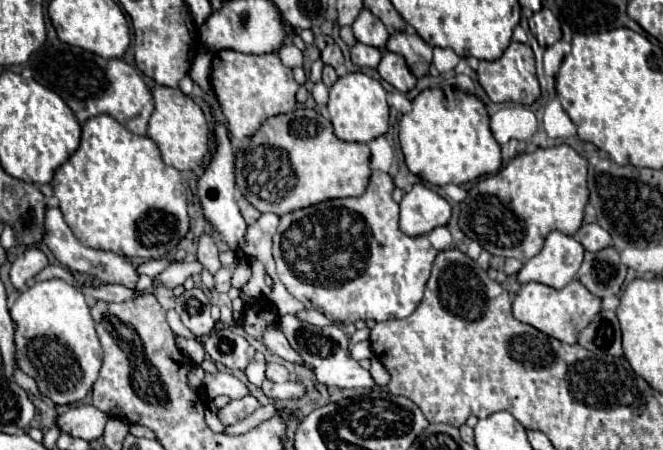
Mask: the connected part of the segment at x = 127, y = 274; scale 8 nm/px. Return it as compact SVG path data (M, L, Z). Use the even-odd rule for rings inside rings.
M47 207L45 209L45 233L43 233L43 243L51 249L51 253L61 261L61 265L69 267L71 271L77 273L85 273L91 279L95 279L101 285L123 285L127 289L135 289L135 283L139 281L139 273L137 273L137 265L127 259L125 255L117 255L117 253L109 253L109 251L99 251L99 249L91 249L85 247L83 243L77 241L77 237L71 233L69 225L63 221L63 215L59 211L59 207Z

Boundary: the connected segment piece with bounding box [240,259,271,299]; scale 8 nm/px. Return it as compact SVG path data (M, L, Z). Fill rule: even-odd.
M252 259L250 263L252 276L251 279L240 289L241 294L247 294L257 299L266 297L270 294L271 288L265 283L266 269L263 263L257 259Z

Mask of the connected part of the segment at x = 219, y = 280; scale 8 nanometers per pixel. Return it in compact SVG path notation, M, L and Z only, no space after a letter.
M221 267L221 269L215 273L215 285L217 285L217 291L227 293L227 291L231 289L231 269Z

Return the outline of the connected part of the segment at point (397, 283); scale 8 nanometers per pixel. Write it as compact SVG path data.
M373 171L367 191L361 197L331 199L281 215L281 223L273 235L277 275L287 291L307 309L313 307L323 311L333 323L409 317L423 299L423 289L435 255L437 249L429 243L427 235L409 237L399 229L399 205L391 197L391 177L383 171Z

